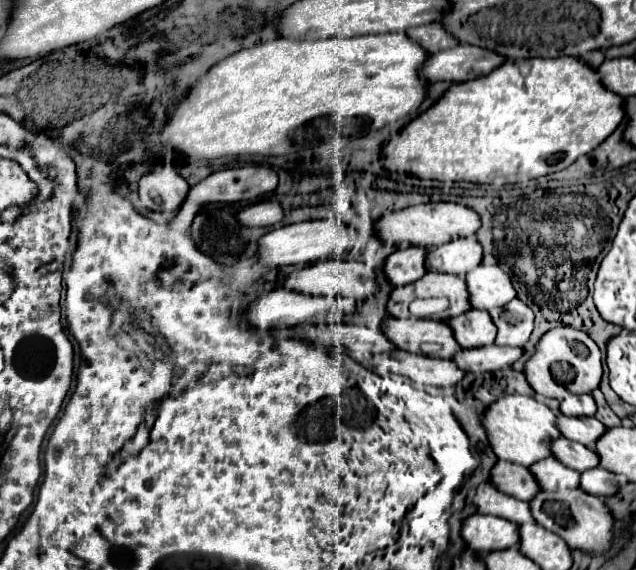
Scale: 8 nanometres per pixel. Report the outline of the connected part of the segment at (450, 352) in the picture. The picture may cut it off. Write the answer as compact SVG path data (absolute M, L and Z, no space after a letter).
M410 316L404 320L386 318L384 334L396 348L406 352L420 352L420 346L426 342L442 346L442 350L434 354L438 358L454 358L462 350L462 346L456 342L452 334L452 328L442 320L416 318L416 316Z

